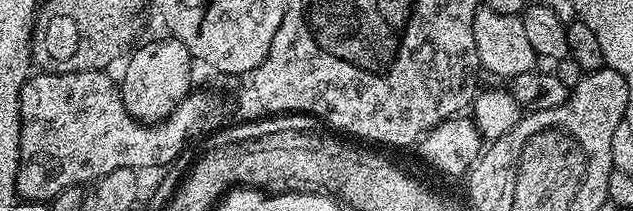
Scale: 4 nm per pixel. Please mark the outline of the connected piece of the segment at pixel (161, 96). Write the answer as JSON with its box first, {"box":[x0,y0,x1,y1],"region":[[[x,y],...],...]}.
{"box":[121,35,193,125],"region":[[[170,35],[164,37],[164,41],[144,40],[126,58],[128,61],[123,69],[123,81],[121,77],[125,111],[129,111],[129,115],[133,115],[136,121],[145,125],[156,125],[158,121],[166,121],[193,89],[191,85],[193,58],[190,51],[185,47],[185,43],[181,43],[175,37]]]}

